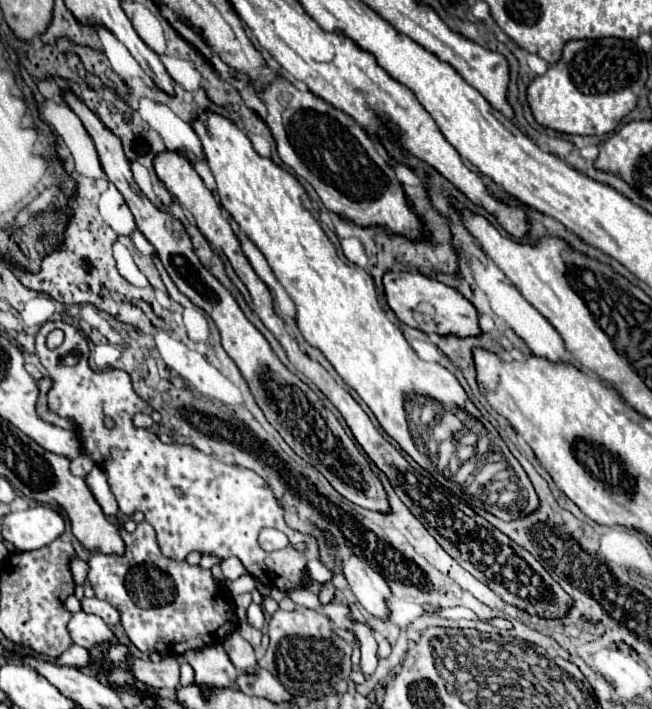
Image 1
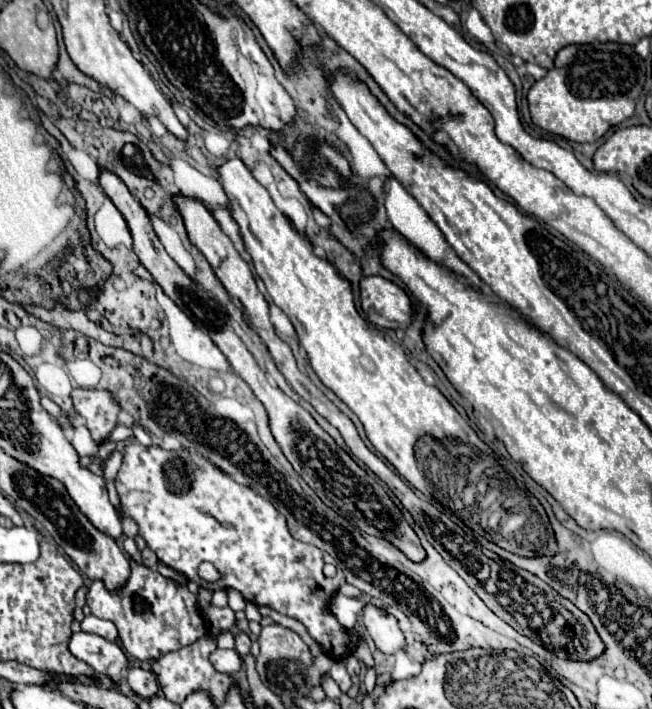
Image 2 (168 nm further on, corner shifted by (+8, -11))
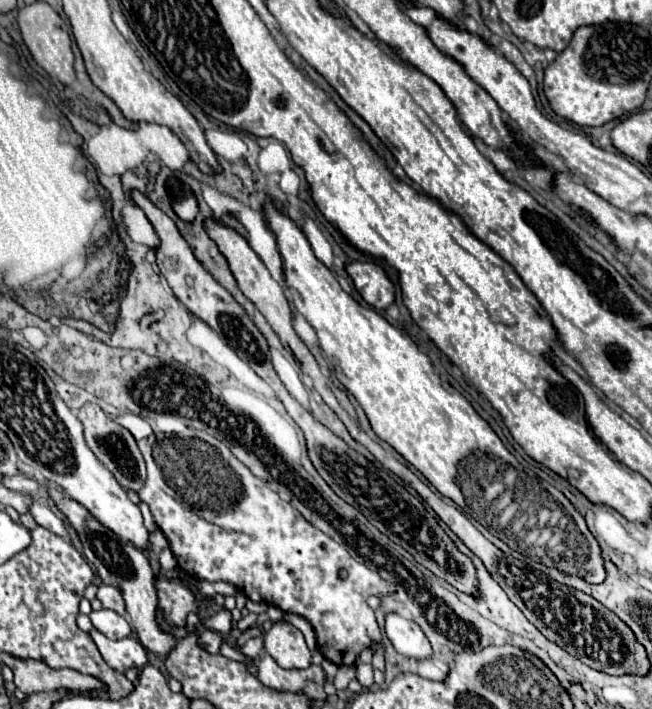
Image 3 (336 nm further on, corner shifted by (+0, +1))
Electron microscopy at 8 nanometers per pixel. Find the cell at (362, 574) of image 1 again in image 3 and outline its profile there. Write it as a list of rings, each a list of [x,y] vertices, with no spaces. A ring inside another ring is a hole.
[[[398,614],[386,616],[386,634],[392,640],[396,652],[400,652],[406,658],[426,660],[432,656],[432,646],[418,624],[412,620],[406,620]]]

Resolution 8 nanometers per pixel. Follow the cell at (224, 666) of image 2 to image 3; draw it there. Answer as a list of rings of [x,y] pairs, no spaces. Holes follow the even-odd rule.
[[[204,630],[204,632],[198,636],[198,644],[200,644],[206,652],[210,652],[210,654],[218,654],[220,644],[222,644],[222,638],[220,638],[220,634],[214,632],[214,630]]]

